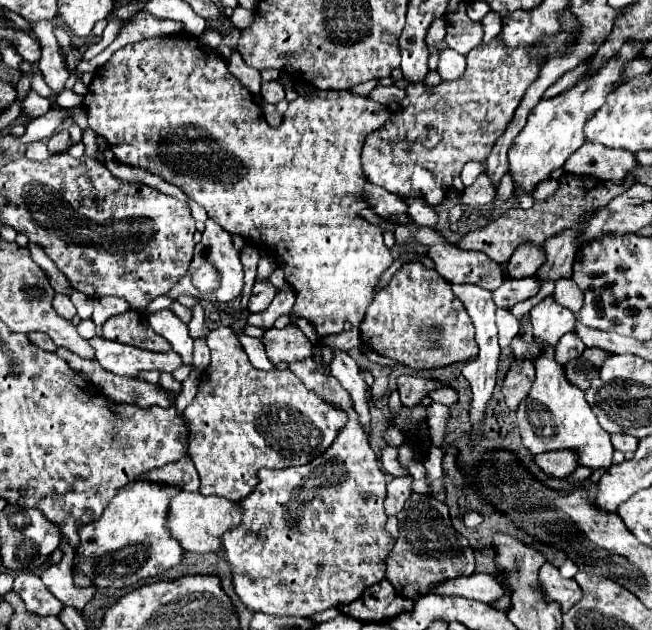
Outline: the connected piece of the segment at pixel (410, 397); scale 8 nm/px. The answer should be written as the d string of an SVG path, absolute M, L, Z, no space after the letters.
M400 376L396 380L396 388L400 392L400 400L404 402L404 406L414 406L422 398L428 398L432 390L442 388L442 384L438 380L426 380L426 378L414 376Z

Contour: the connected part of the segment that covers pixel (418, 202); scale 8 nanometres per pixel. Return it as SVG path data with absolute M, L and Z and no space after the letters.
M404 199L408 213L421 226L433 227L438 223L438 215L432 206L428 206L421 199Z

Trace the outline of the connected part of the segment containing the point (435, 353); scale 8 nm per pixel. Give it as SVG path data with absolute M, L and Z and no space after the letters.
M422 262L404 264L390 284L378 292L374 304L370 304L370 312L366 312L366 320L360 324L360 334L362 342L380 356L414 370L442 368L478 356L474 326L470 324L470 316L466 316L464 304L454 296L452 284Z

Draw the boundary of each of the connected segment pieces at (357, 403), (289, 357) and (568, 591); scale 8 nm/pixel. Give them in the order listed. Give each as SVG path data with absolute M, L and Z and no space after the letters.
M332 350L330 372L338 378L338 382L350 392L354 400L354 408L358 408L360 420L368 432L370 426L370 412L368 412L368 398L366 398L366 382L358 374L358 364L348 356L344 350Z
M288 324L286 328L270 328L262 336L262 342L266 346L266 354L270 362L300 362L314 356L314 344L308 340L308 336L294 324Z
M546 562L540 568L538 580L540 580L540 588L542 588L546 602L558 602L562 606L562 612L566 612L574 602L582 598L582 592L576 580L562 578L558 568L554 568L550 562Z

